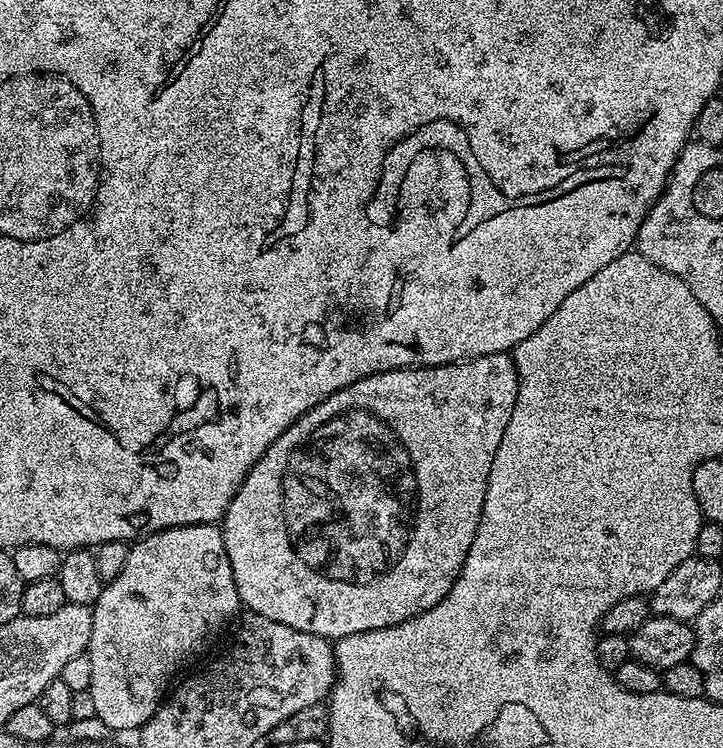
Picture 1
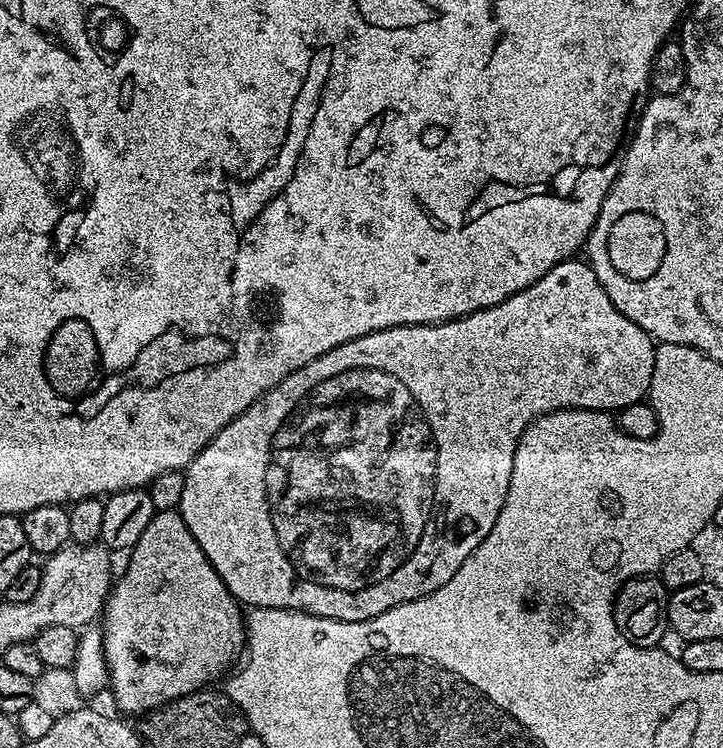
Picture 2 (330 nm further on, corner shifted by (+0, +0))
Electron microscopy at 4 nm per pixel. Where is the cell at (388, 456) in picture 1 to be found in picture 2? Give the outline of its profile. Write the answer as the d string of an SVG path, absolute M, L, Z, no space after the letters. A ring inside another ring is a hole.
M580 258L564 260L558 266L554 266L554 270L542 274L542 278L538 278L538 282L526 286L526 290L522 290L518 294L498 302L498 306L483 308L469 316L463 316L457 320L446 320L442 324L407 324L406 326L371 332L362 338L354 338L350 342L340 344L334 350L314 358L314 362L294 370L294 374L290 374L285 380L275 384L267 394L257 398L245 412L238 414L238 418L231 420L189 462L186 471L183 473L183 476L185 475L184 485L180 488L179 514L186 522L190 534L194 534L198 546L202 546L202 550L206 554L206 558L214 566L214 570L218 570L218 574L222 578L224 585L230 590L230 594L235 596L241 605L251 606L252 608L285 608L295 612L305 612L311 616L334 618L342 622L369 620L378 614L386 614L386 610L390 610L394 606L417 600L426 594L434 594L434 590L438 590L438 586L446 586L446 582L450 582L450 578L454 578L454 574L458 574L458 566L462 566L462 562L466 562L466 558L470 558L470 554L474 554L474 550L480 545L482 538L486 538L486 534L490 534L490 530L506 502L506 494L510 490L510 470L514 468L514 450L518 446L522 434L528 429L530 424L537 420L539 416L545 416L563 408L581 408L582 410L616 414L626 406L634 406L641 403L647 397L648 388L652 385L652 379L654 378L657 347L657 341L653 340L650 334L646 334L646 330L642 330L642 326L630 322L630 318L623 316L614 306L614 302L610 302L606 290L602 290L602 282L598 282L591 264Z

